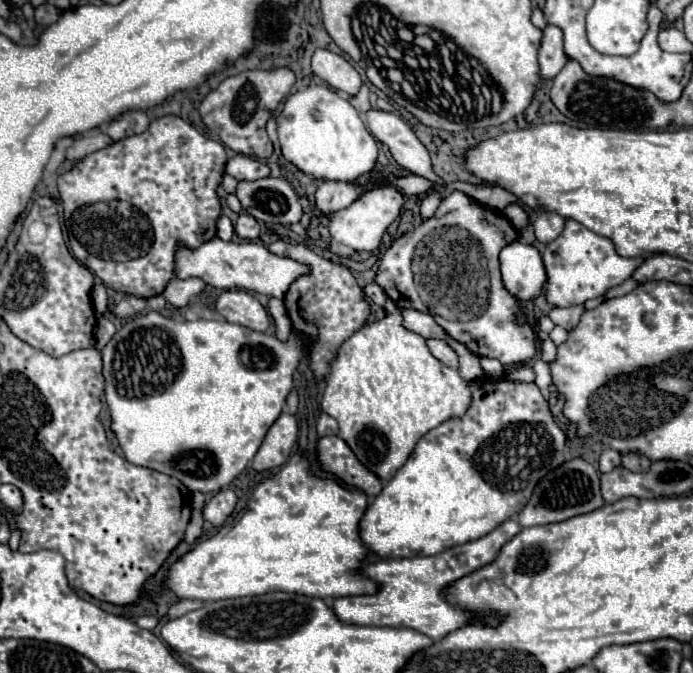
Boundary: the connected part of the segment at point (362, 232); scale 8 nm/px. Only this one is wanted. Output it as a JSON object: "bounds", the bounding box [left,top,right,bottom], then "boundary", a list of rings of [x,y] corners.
{"bounds":[328,184,404,252],"boundary":[[[384,184],[372,192],[366,192],[362,198],[358,198],[350,208],[338,210],[334,214],[334,218],[328,224],[330,236],[340,242],[346,244],[354,250],[366,250],[366,252],[374,252],[380,246],[382,234],[386,232],[386,228],[398,218],[400,210],[404,204],[404,196],[398,192],[396,186],[392,184]]]}

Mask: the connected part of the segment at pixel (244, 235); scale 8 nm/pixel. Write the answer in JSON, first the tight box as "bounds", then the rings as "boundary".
{"bounds":[234,212,260,240],"boundary":[[[246,212],[240,214],[234,230],[236,230],[236,234],[238,234],[242,240],[256,240],[258,234],[260,234],[258,222],[256,222],[250,214],[246,214]]]}

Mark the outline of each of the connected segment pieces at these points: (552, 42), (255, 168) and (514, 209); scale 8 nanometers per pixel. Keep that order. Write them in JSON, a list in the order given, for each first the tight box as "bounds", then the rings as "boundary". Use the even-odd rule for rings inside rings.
[{"bounds":[538,26,568,88],"boundary":[[[554,26],[544,28],[544,36],[538,48],[538,64],[540,64],[540,84],[538,88],[546,86],[548,80],[552,80],[568,62],[564,50],[562,50],[562,30]]]},{"bounds":[226,154,270,180],"boundary":[[[236,154],[232,160],[228,160],[226,172],[230,176],[234,176],[236,180],[258,180],[258,178],[268,176],[270,168],[264,162],[256,160],[256,158]]]},{"bounds":[502,203,529,228],"boundary":[[[515,203],[513,205],[509,205],[506,207],[502,212],[510,222],[512,222],[512,225],[517,228],[525,228],[529,225],[528,216],[526,214],[526,210],[523,206],[519,203]]]}]

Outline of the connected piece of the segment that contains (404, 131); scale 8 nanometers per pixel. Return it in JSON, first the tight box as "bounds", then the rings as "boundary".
{"bounds":[366,110,438,180],"boundary":[[[370,110],[366,114],[366,122],[374,138],[388,146],[392,158],[402,168],[406,168],[416,176],[438,180],[436,174],[432,172],[432,162],[426,146],[416,138],[412,128],[398,114]]]}

